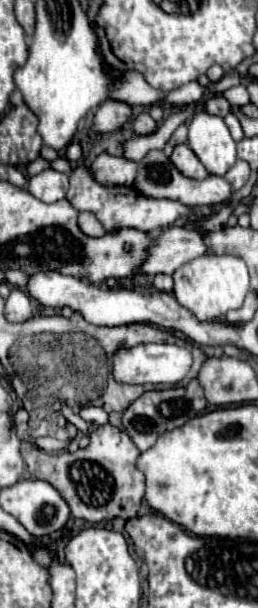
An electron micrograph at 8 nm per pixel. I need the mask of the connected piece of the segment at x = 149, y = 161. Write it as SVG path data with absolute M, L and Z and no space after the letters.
M149 151L141 161L139 161L139 171L137 171L137 177L135 177L135 187L147 195L147 197L165 197L165 199L175 199L175 201L181 201L183 205L191 205L191 207L197 207L197 205L211 205L211 207L217 207L217 205L223 205L227 203L235 189L223 179L223 177L217 177L217 175L211 175L203 181L197 181L197 179L187 179L185 175L181 175L175 165L171 163L171 159L163 153L163 151Z

